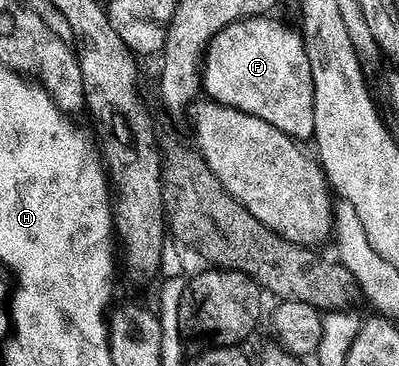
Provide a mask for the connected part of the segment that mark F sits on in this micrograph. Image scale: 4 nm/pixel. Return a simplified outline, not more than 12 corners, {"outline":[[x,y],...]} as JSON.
{"outline":[[246,18],[209,44],[203,92],[314,131],[307,40]]}

